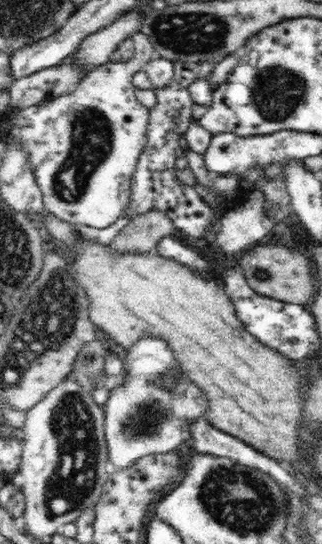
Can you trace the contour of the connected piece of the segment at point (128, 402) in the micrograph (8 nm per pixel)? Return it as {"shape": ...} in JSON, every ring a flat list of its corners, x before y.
{"shape":[[137,342,137,346,133,346,133,350,125,353,121,358,123,363,123,382,115,386,115,390,109,391,107,400,102,404,104,410,104,437,107,441,107,456,110,471,123,470,133,466,139,458,153,454,167,454,177,450,179,446,183,446,187,440,191,438,191,426,195,424,197,418,205,417,201,414,201,390,185,390,185,394,177,394,177,398,169,398,169,394,161,394,161,390,153,390,153,386,149,386,149,378,157,378,157,374,165,374,165,370,169,370,169,362,173,362,173,358,169,358,169,346,165,346,165,342]]}

